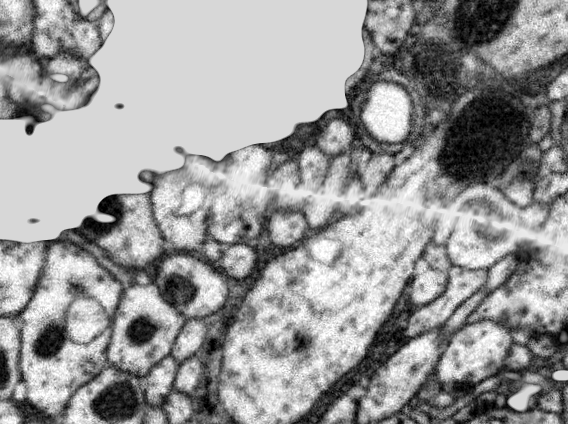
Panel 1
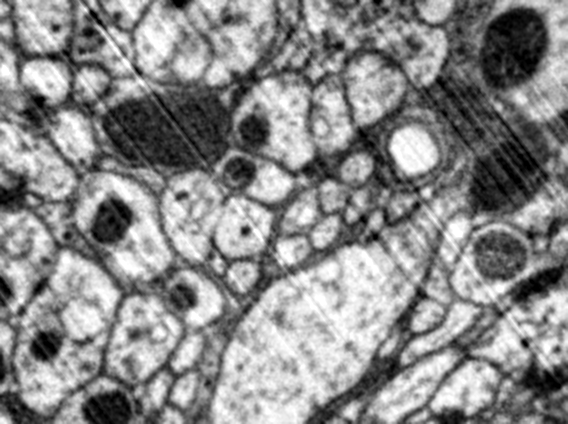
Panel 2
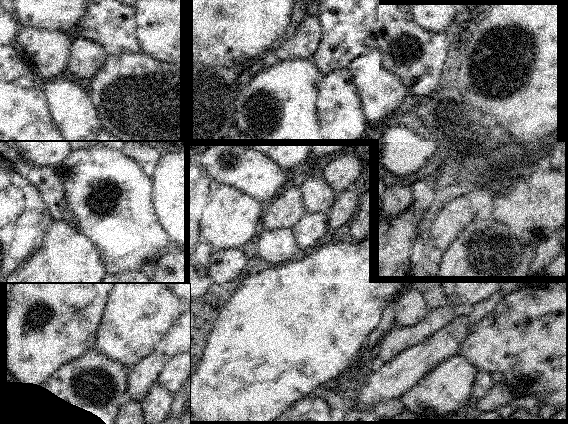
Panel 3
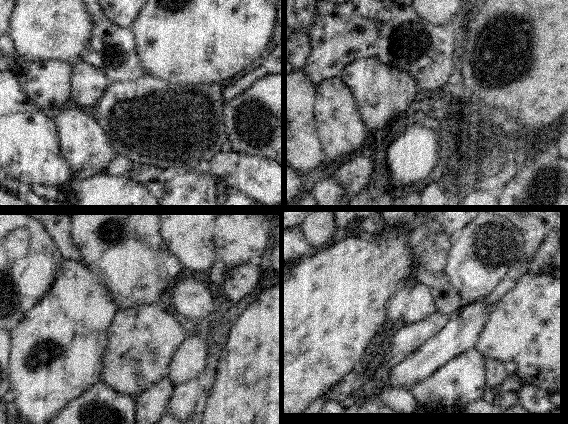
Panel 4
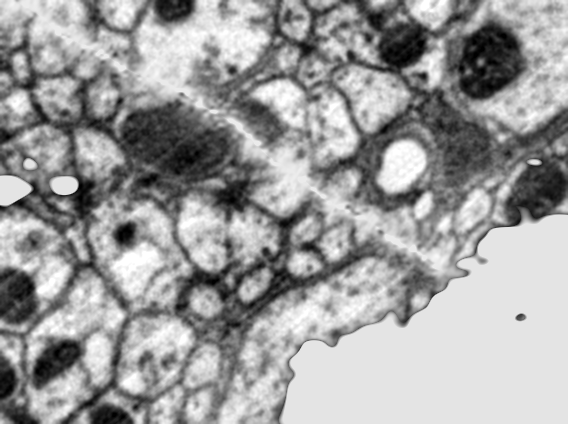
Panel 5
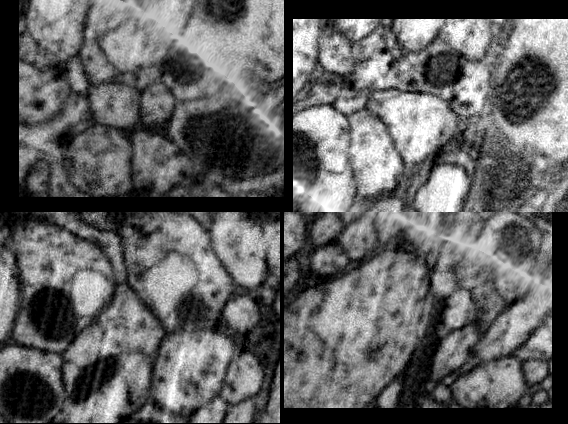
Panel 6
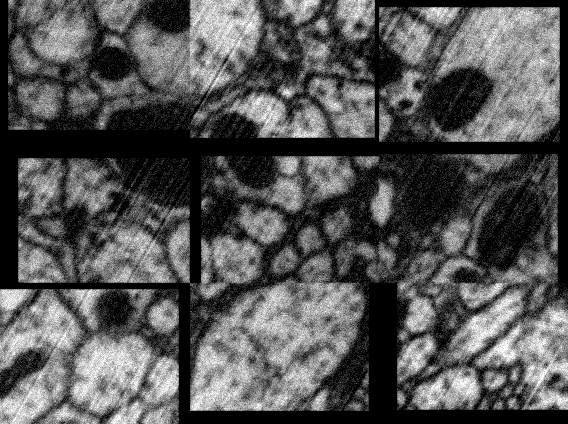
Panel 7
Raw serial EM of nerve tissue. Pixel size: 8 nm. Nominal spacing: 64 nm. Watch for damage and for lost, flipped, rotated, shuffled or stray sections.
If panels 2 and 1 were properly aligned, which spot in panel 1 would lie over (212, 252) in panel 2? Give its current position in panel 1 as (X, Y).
(208, 240)

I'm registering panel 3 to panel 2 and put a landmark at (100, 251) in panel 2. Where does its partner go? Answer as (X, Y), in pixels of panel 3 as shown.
(88, 221)

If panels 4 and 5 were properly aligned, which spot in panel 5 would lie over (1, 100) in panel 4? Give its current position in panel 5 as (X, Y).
(12, 112)

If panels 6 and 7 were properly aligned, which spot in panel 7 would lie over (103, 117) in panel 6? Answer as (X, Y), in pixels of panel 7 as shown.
(27, 108)

